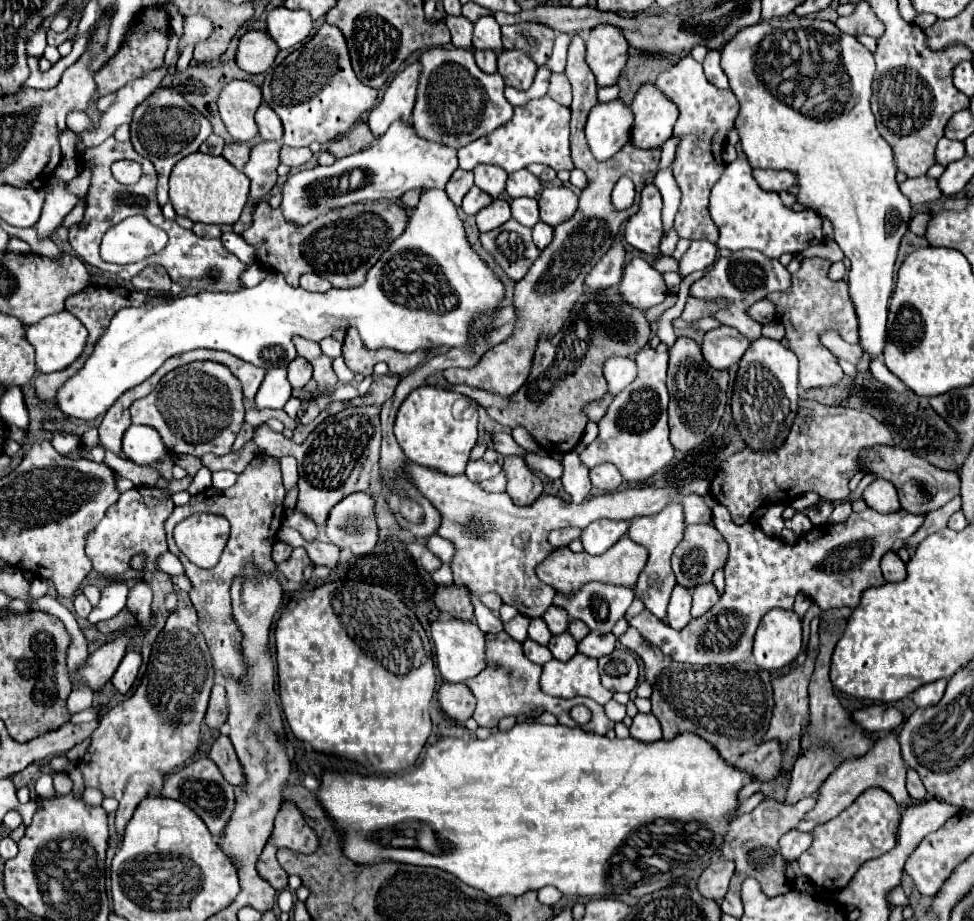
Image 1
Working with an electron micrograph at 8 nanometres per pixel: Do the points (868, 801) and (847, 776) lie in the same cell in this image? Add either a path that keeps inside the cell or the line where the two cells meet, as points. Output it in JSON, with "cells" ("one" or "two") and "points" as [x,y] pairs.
{"cells":"two","points":[[818,826],[836,818],[869,788],[879,787],[881,790],[888,792],[888,795],[891,795],[892,799],[895,799],[895,802],[902,807]]}

